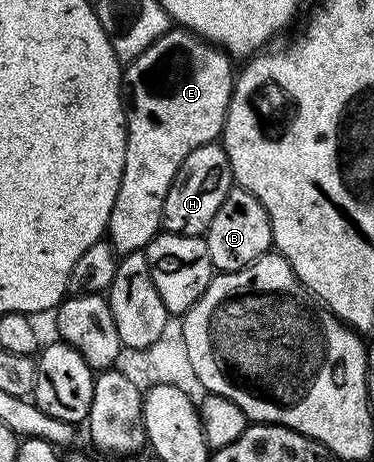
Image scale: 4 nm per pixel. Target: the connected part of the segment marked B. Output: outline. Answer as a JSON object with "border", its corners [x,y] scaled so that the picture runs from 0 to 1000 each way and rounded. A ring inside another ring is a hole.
{"border":[[[642,407],[607,416],[596,442],[586,442],[586,459],[575,459],[575,476],[564,476],[559,496],[548,500],[543,513],[570,582],[580,589],[647,584],[722,548],[730,532],[725,476],[714,468],[714,450],[703,450],[703,442],[693,442],[693,433],[671,424],[671,416]]]}

